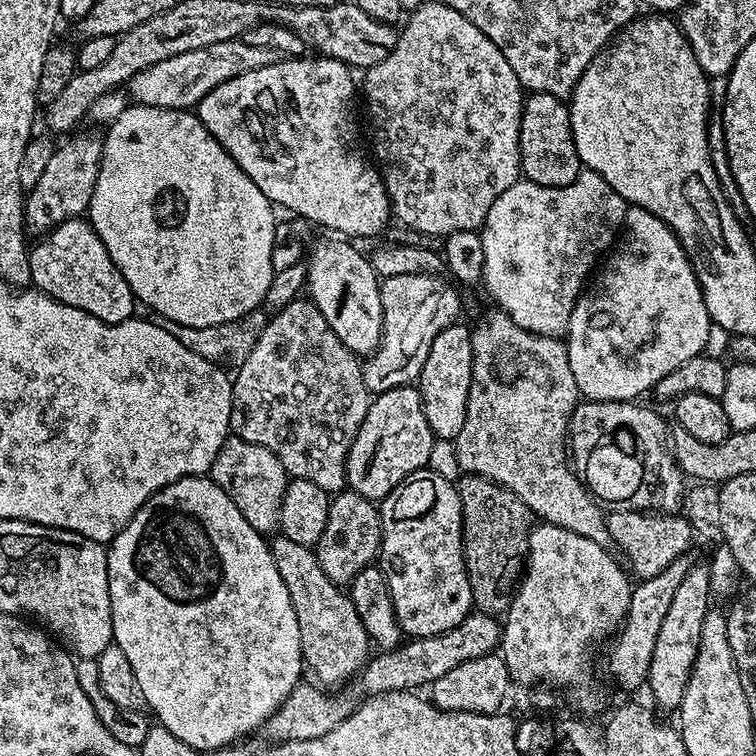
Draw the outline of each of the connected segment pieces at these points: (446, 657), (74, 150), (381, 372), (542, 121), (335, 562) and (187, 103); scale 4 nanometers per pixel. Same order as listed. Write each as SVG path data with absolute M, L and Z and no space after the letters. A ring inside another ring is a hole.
M473 610L465 620L458 622L458 626L454 626L454 630L446 630L437 636L417 636L401 643L398 648L377 651L368 663L343 685L342 690L333 691L336 692L333 696L328 693L331 691L315 683L296 684L284 704L264 723L263 735L268 735L269 741L272 742L318 738L334 730L338 722L342 722L351 712L356 711L356 707L369 696L420 690L423 684L424 687L431 686L435 680L442 678L442 674L454 670L454 666L462 666L462 662L470 662L470 658L495 653L501 635L502 624L497 617Z
M94 130L77 134L55 149L38 183L27 193L24 214L31 231L33 228L36 234L46 233L67 220L83 217L88 211L100 169L104 137L101 131Z
M398 274L382 280L380 294L384 321L380 345L363 365L369 393L379 394L419 381L434 338L459 317L456 315L460 312L460 296L444 280L447 279L426 274Z
M539 93L544 104L525 103L520 119L520 170L529 181L546 187L565 187L576 180L582 165L576 157L568 104L561 97Z
M341 490L328 501L326 528L314 546L322 574L341 586L351 585L358 570L369 567L380 554L380 509L362 494Z
M244 39L230 42L214 42L214 46L202 46L202 50L186 50L186 54L174 54L166 62L154 62L146 70L134 74L126 85L126 91L135 103L154 106L155 108L195 109L214 86L238 78L250 70L270 66L278 59L278 53L266 46L250 46Z

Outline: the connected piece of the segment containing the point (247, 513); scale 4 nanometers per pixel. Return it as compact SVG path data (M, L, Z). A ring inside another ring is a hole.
M229 435L224 448L218 450L210 469L210 479L242 510L242 518L261 534L275 533L280 526L280 507L288 489L288 471L266 446L246 442L241 436Z

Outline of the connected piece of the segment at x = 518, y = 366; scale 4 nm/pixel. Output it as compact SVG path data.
M491 311L485 314L484 324L472 328L472 377L466 422L454 441L461 473L493 480L518 494L533 517L543 523L582 534L582 538L590 538L598 546L611 549L613 542L605 509L570 467L568 423L581 394L570 371L567 343L555 336L539 336L522 330L506 313Z

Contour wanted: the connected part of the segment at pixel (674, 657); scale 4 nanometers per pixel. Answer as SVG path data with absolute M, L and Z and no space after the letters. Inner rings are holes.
M693 563L689 573L679 583L678 590L674 592L670 610L667 611L666 618L663 619L662 628L654 645L653 657L650 658L646 688L652 691L657 709L679 709L682 698L686 694L686 682L690 678L694 658L698 654L698 638L702 634L702 622L710 611L708 600L712 599L708 564Z

